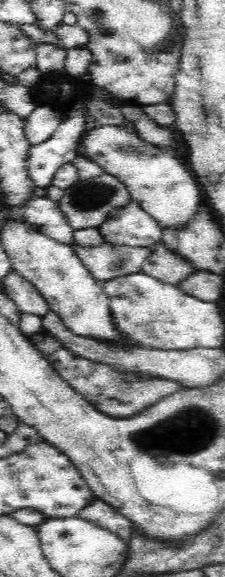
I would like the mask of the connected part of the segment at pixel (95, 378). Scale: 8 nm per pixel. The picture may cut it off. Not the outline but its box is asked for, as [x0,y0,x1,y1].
[25,333,183,418]

